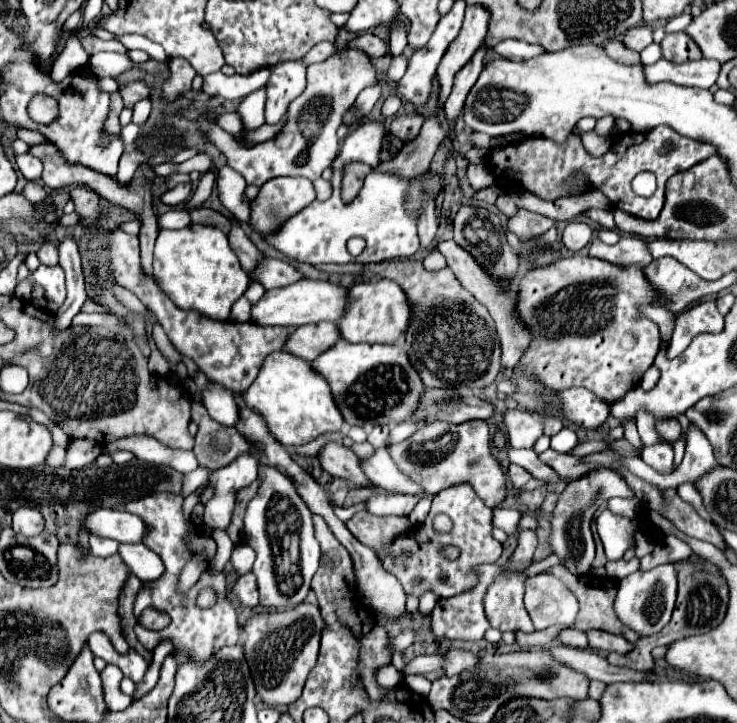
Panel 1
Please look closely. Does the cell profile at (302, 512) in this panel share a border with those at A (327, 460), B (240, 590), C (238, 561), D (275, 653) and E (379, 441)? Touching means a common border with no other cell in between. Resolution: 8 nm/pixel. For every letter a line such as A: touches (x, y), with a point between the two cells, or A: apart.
A: apart
B: touches (256, 585)
C: touches (253, 551)
D: touches (287, 609)
E: apart

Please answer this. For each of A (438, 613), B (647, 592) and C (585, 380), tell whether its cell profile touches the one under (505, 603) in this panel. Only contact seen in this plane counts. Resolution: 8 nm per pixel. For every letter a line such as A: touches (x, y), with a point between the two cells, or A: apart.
A: touches (485, 594)
B: apart
C: apart

